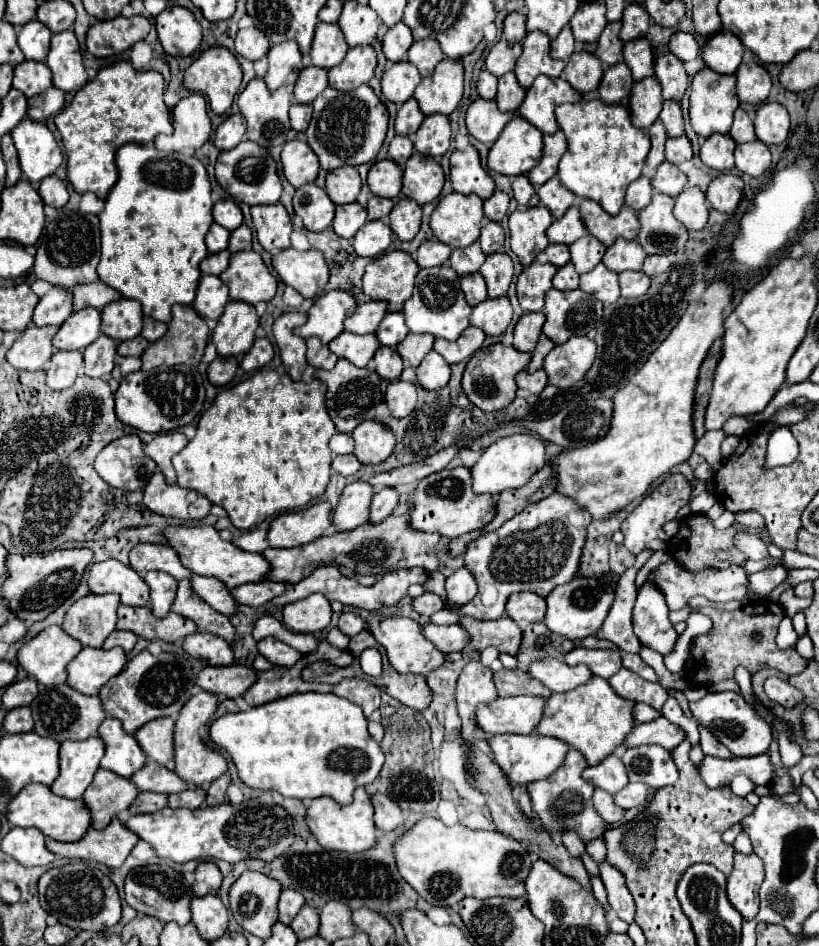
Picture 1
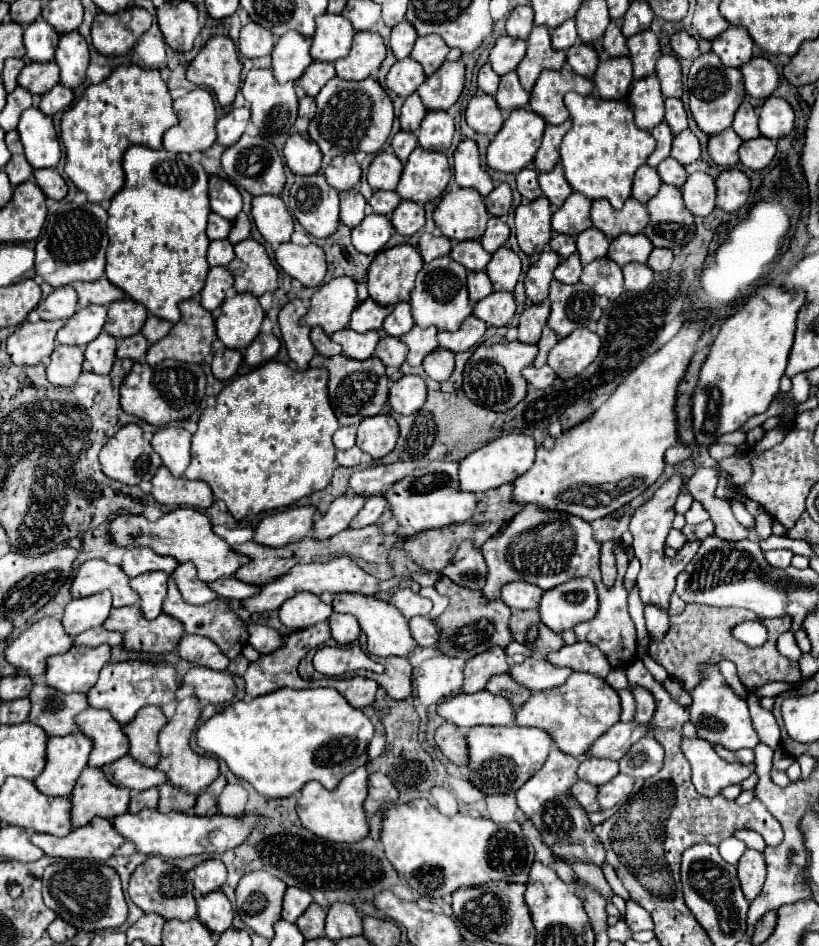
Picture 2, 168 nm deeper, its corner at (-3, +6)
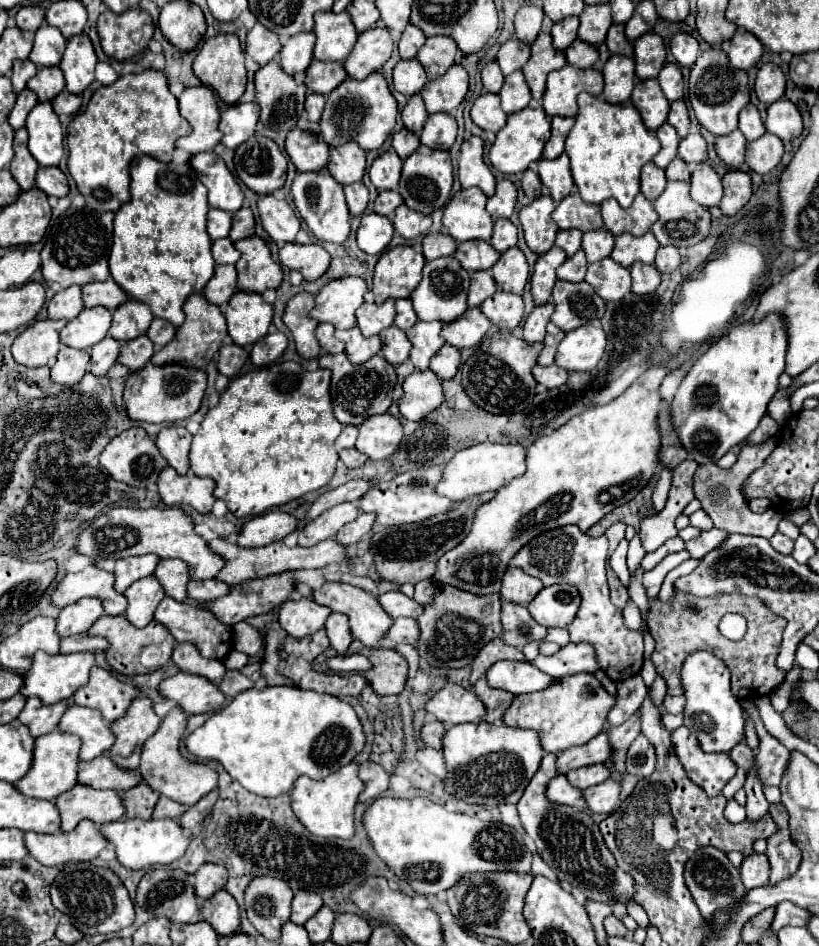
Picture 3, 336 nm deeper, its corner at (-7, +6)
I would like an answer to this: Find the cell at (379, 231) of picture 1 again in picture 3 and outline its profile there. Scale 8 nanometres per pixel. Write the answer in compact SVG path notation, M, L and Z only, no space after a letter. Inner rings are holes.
M369 213L363 215L361 225L357 229L357 245L361 251L369 255L379 255L389 247L393 237L393 223L389 217Z

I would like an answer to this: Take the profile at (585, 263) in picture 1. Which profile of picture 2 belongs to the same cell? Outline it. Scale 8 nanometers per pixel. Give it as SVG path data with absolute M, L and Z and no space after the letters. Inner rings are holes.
M595 227L579 233L575 237L575 243L577 243L577 251L581 255L583 265L587 265L599 257L605 257L607 249L609 249L609 239Z

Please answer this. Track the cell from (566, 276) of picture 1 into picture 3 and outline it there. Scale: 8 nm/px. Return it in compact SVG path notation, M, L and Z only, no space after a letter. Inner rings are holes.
M581 249L557 269L557 277L563 281L571 281L571 283L583 281L585 273L587 273L587 259Z

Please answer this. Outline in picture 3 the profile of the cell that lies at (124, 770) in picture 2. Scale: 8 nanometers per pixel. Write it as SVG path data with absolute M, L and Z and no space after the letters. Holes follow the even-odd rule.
M99 755L91 761L79 763L79 779L77 783L89 785L95 789L113 789L113 791L127 791L135 787L141 779L135 771L119 769L107 755Z

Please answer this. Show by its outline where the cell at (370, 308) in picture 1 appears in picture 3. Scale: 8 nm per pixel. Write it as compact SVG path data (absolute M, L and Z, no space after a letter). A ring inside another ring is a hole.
M387 299L383 305L365 301L357 309L357 327L365 337L379 335L383 329L391 327L395 321L395 299Z

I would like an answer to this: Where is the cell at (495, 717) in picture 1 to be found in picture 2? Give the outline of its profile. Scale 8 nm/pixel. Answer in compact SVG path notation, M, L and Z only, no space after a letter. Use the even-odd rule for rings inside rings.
M487 689L473 695L457 695L443 705L437 713L449 723L471 729L477 725L513 725L517 707L501 695L491 695Z

